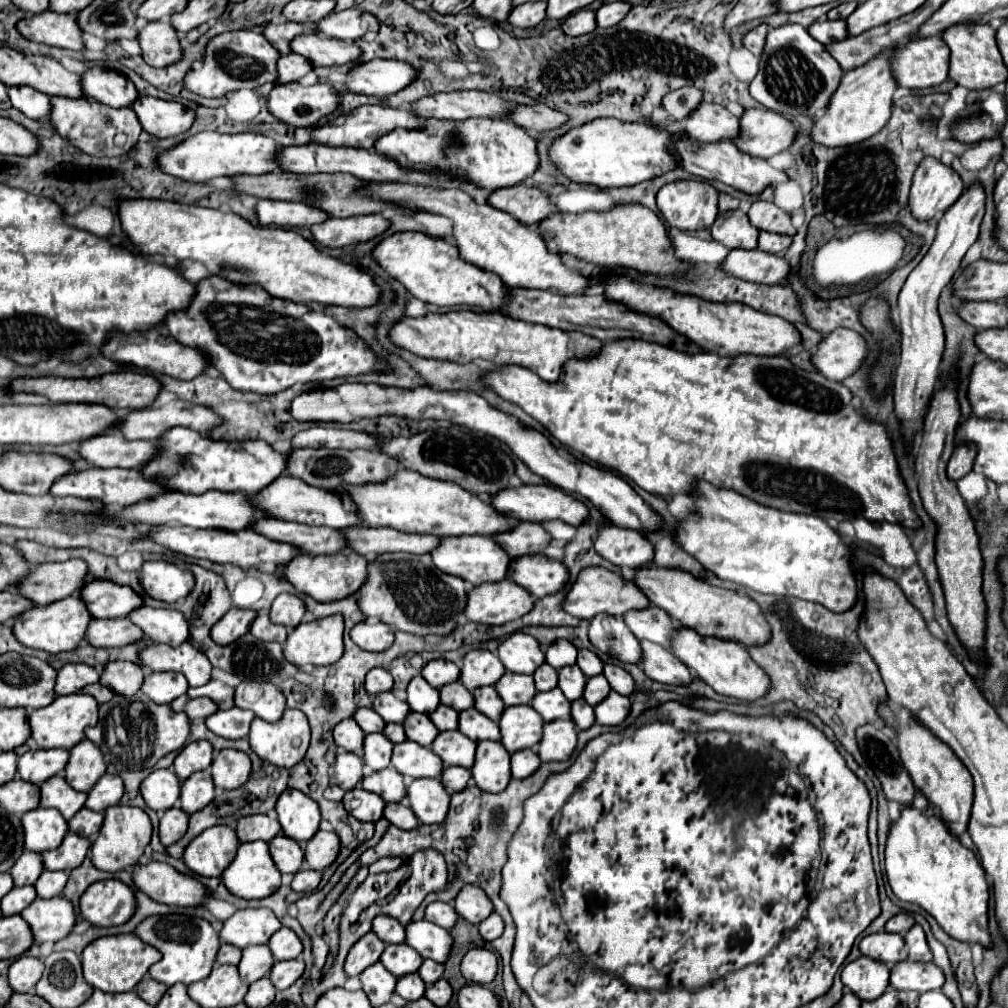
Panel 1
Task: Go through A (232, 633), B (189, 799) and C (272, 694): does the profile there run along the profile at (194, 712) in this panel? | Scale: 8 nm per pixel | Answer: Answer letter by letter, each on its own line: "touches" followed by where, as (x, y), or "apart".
A: apart
B: apart
C: apart

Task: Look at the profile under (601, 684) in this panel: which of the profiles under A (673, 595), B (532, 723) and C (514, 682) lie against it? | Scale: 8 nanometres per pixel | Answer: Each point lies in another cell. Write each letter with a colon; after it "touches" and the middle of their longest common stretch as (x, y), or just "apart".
A: apart
B: apart
C: apart

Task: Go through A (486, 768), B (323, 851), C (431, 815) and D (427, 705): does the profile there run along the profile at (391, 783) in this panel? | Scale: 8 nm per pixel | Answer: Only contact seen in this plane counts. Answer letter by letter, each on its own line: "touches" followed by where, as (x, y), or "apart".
A: apart
B: apart
C: touches (405, 790)
D: apart

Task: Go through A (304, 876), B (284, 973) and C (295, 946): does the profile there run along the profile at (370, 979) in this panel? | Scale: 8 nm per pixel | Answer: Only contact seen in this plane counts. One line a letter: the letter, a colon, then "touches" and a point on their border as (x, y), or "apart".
A: apart
B: apart
C: apart

